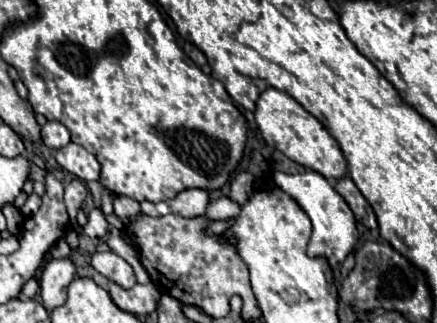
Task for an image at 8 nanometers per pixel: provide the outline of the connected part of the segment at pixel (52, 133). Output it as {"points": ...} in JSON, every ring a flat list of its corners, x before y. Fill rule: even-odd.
{"points":[[46,122,42,126,42,142,48,146,48,148,62,148,70,142,70,132,64,124,60,122]]}

